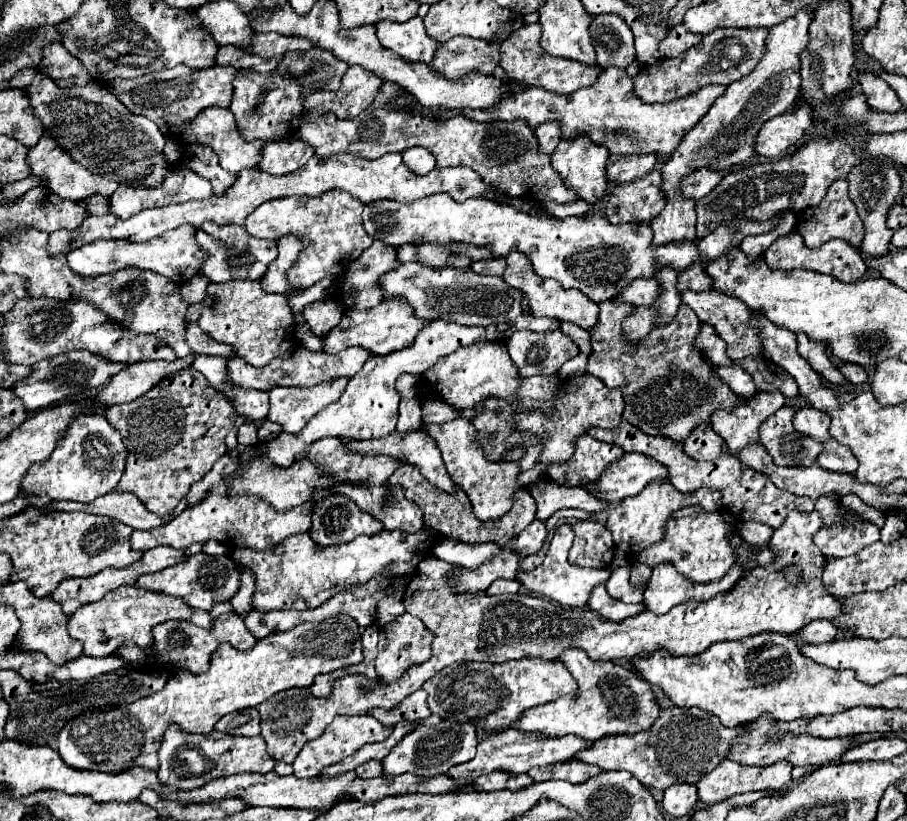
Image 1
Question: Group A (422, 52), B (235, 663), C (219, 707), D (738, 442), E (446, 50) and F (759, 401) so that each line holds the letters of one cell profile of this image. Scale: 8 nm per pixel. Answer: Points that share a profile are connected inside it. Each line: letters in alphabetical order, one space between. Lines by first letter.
A
B C
D F
E

